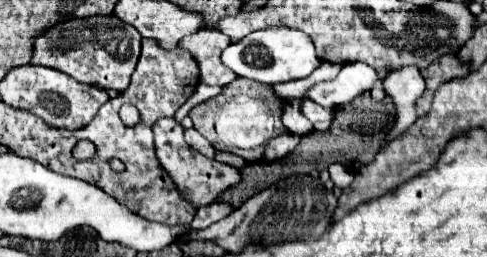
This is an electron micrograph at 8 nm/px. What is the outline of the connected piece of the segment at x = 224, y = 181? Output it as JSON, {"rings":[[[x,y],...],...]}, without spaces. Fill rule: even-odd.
{"rings":[[[158,119],[152,125],[154,131],[154,145],[156,145],[156,157],[162,165],[162,169],[168,173],[168,177],[174,181],[176,189],[180,191],[180,195],[192,203],[194,207],[204,207],[214,203],[226,189],[234,187],[240,183],[242,175],[236,167],[220,163],[216,159],[208,159],[202,153],[190,149],[190,145],[186,145],[184,141],[184,129],[178,121],[174,119]]]}

